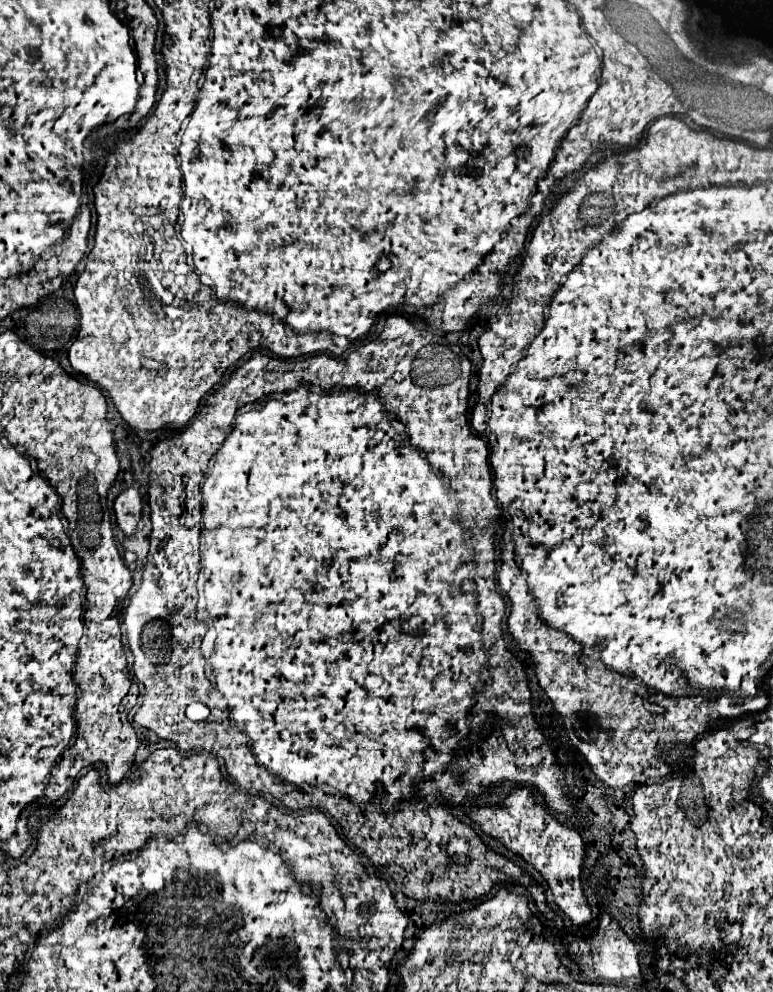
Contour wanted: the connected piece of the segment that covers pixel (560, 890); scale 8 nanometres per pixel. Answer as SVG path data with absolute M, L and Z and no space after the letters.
M514 790L498 808L472 808L470 816L482 826L488 836L502 840L508 850L520 854L544 876L554 894L554 902L576 926L584 926L592 920L592 910L582 892L584 840L576 830L570 830L568 826L560 824L546 808L538 806L530 790Z

